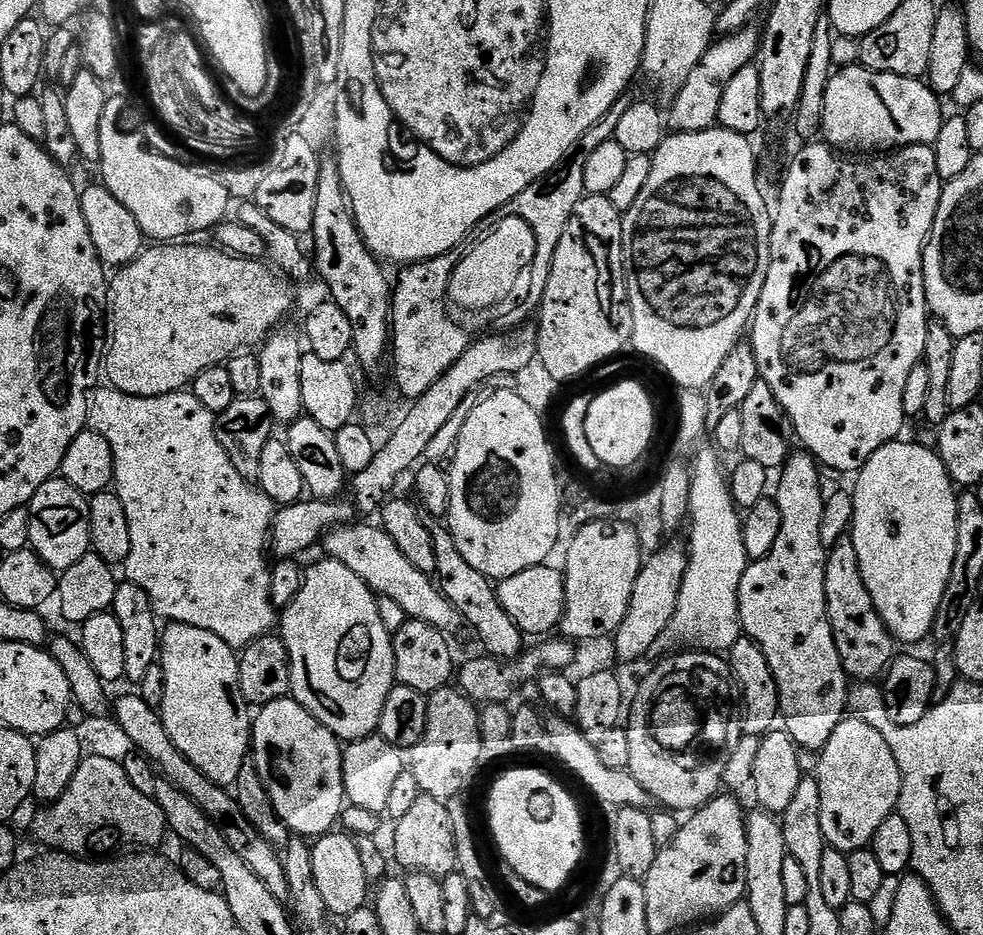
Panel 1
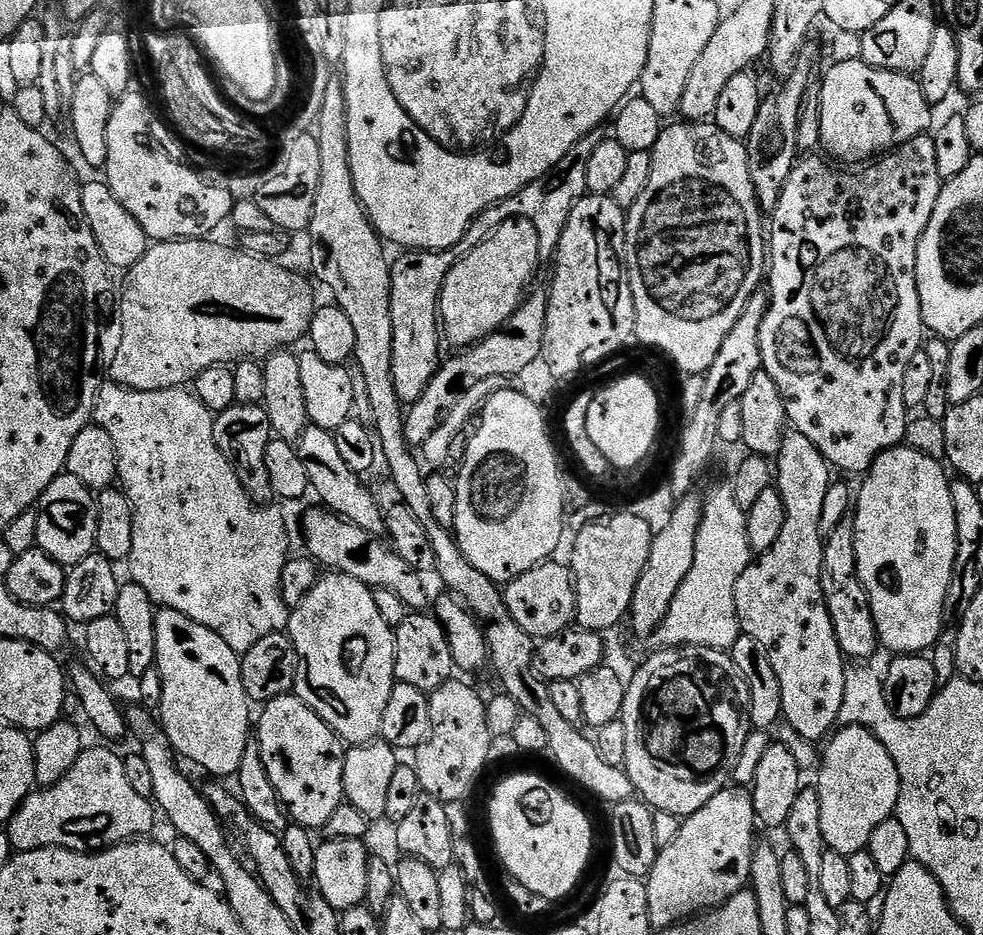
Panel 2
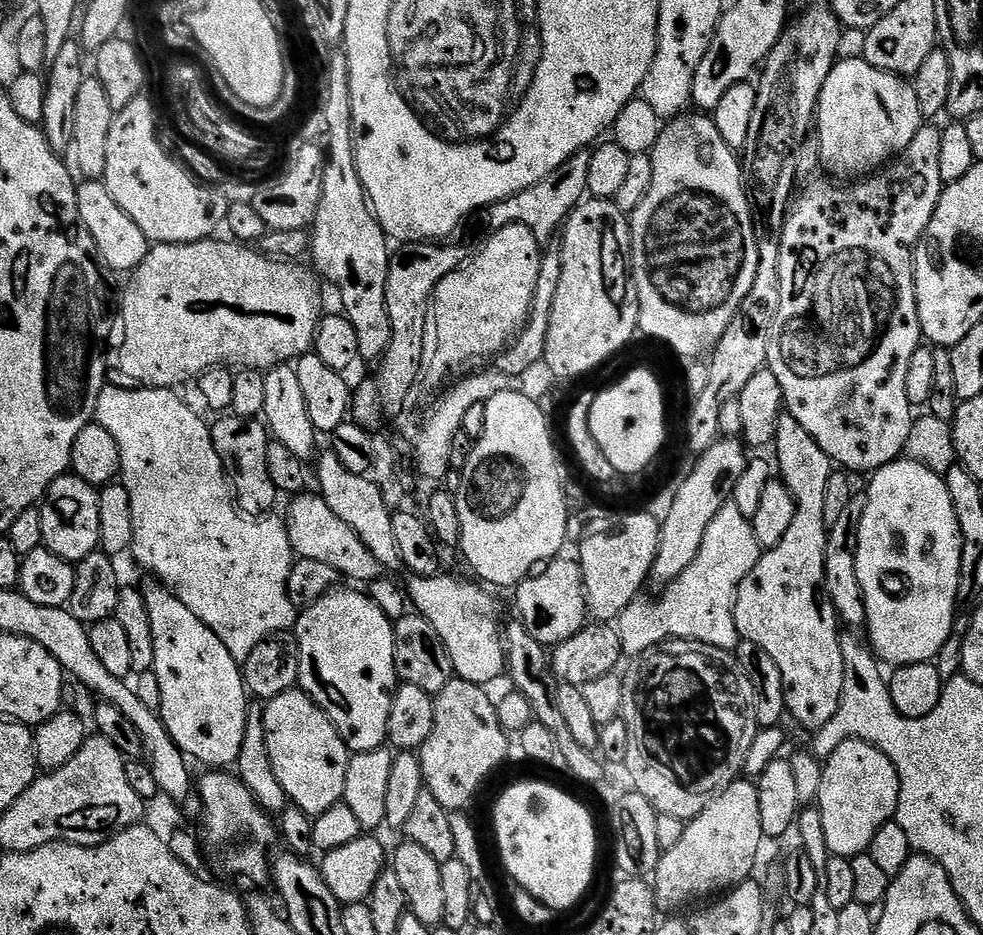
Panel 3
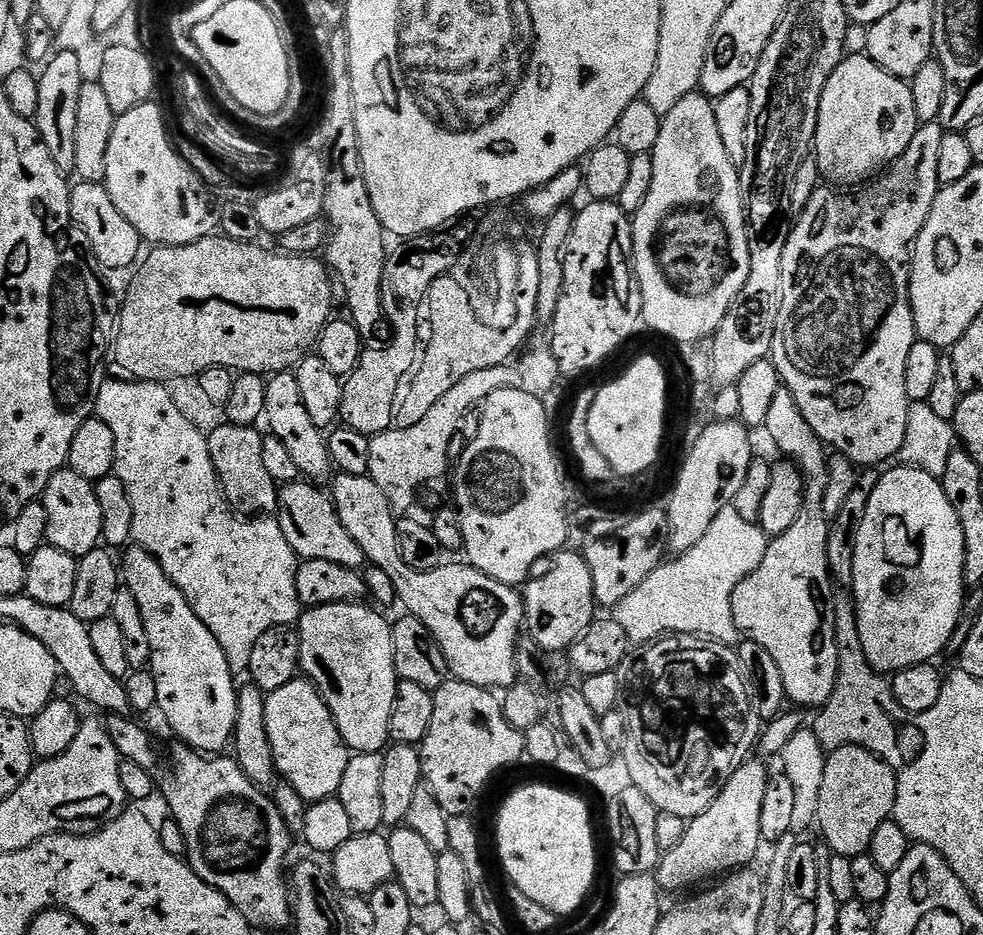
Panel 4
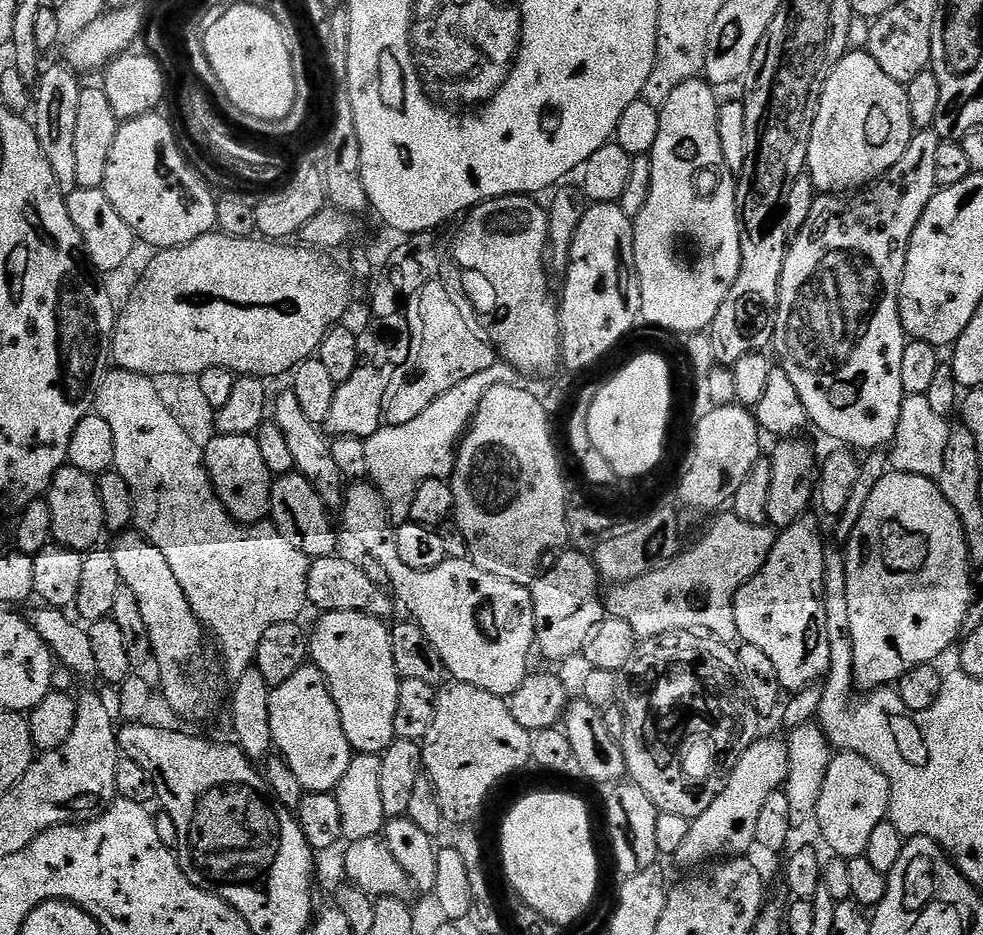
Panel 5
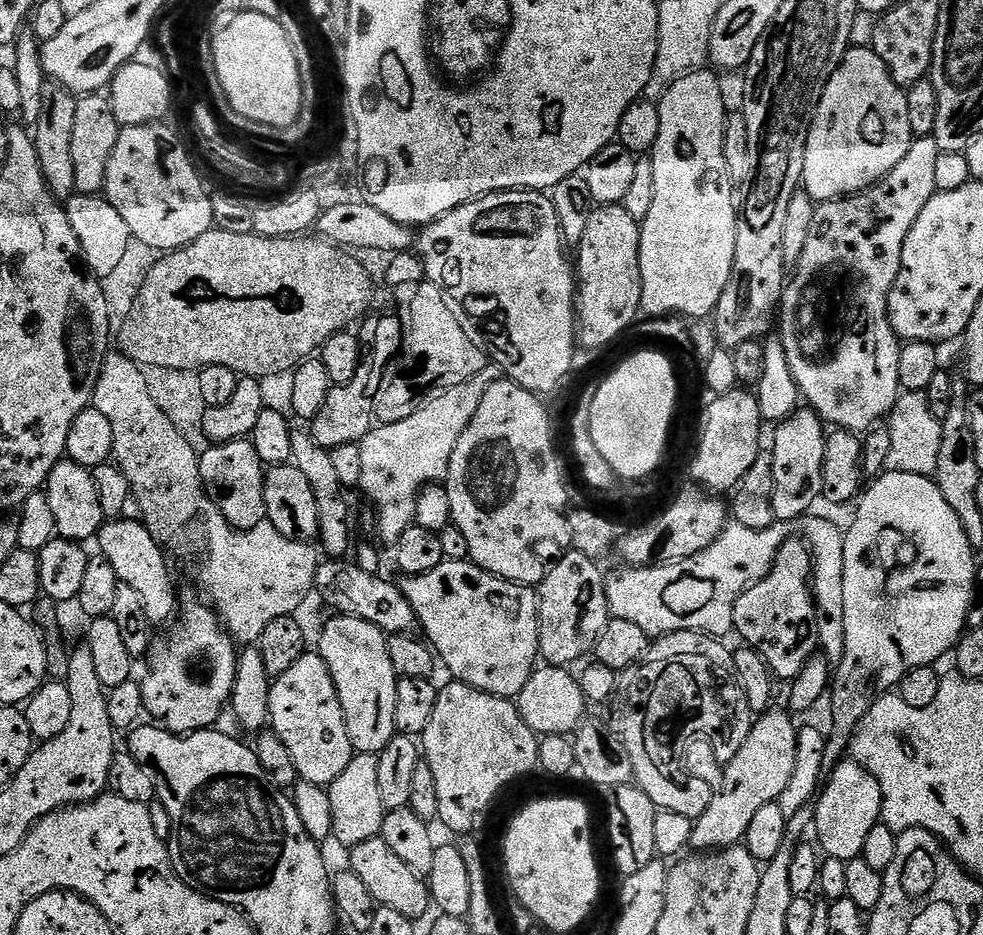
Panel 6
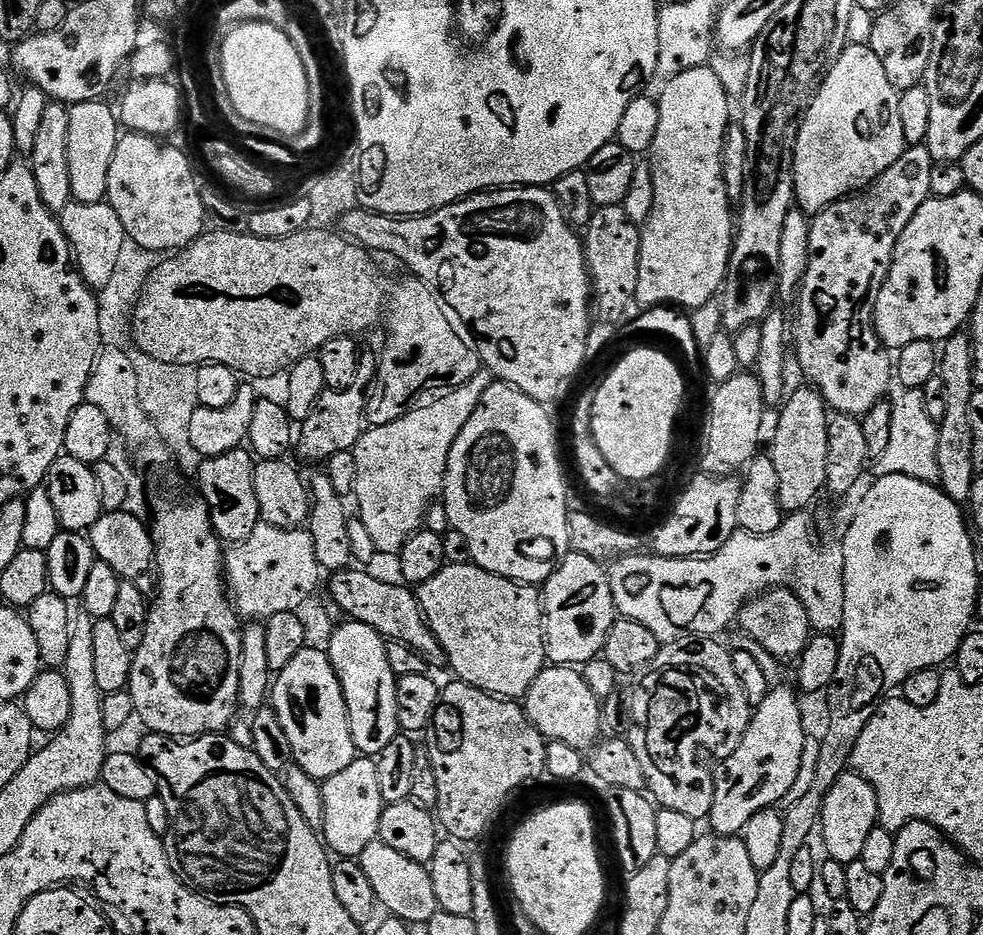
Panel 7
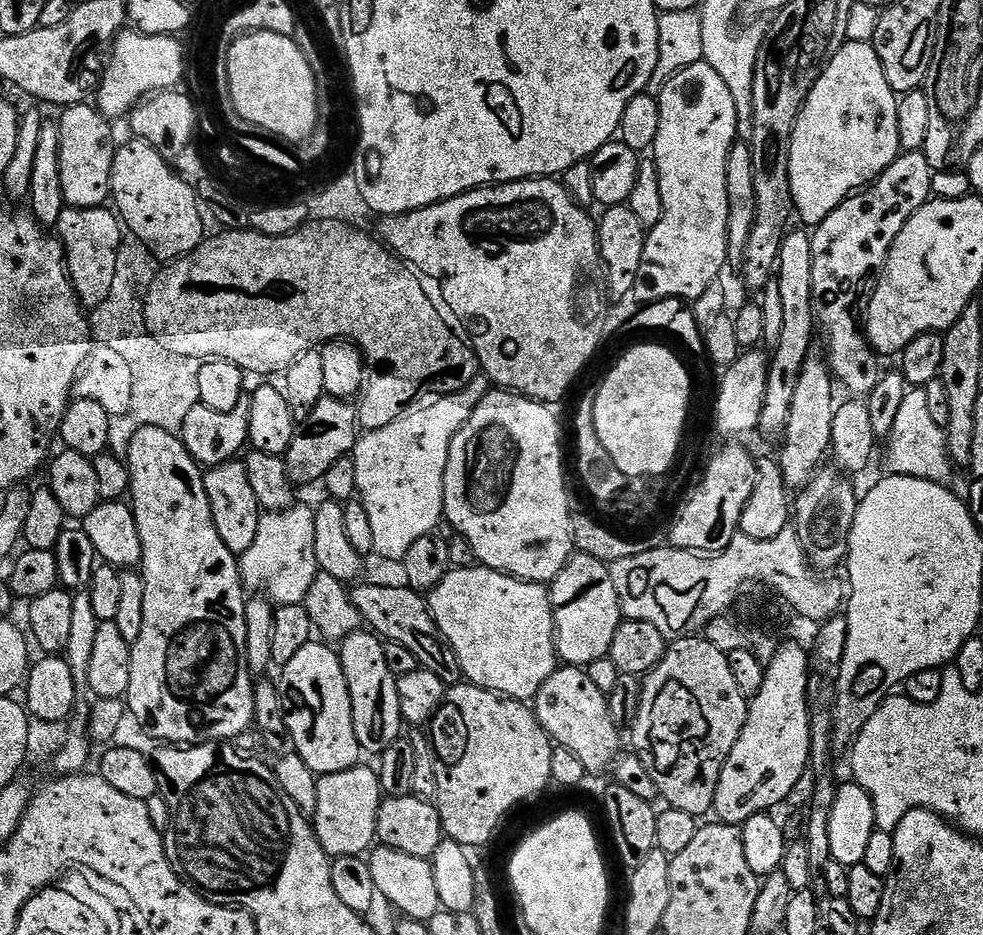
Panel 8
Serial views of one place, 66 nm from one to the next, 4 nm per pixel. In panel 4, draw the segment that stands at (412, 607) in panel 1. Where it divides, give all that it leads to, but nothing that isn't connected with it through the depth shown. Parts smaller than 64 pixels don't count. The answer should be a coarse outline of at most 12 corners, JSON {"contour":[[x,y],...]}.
{"contour":[[283,485],[274,520],[300,560],[365,567],[331,495]]}

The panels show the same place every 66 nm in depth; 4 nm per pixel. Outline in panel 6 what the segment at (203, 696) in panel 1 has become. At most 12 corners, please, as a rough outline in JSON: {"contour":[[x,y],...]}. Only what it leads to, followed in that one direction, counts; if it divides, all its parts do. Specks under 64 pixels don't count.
{"contour":[[139,519],[100,527],[99,555],[152,625],[178,612],[169,557]]}

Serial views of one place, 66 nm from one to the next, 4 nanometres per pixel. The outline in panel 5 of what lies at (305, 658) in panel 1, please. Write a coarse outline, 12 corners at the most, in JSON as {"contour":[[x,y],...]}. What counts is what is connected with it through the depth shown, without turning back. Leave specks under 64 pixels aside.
{"contour":[[326,612],[310,660],[353,753],[396,739],[390,628]]}

